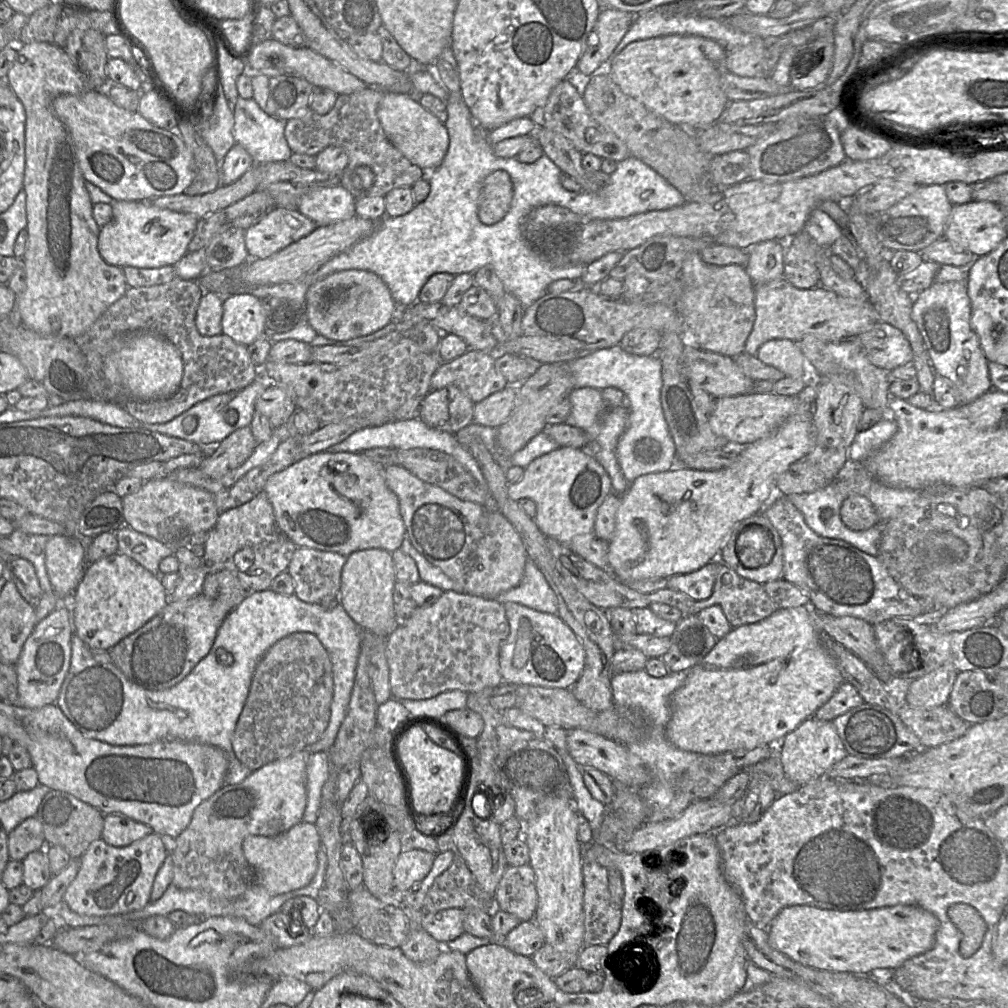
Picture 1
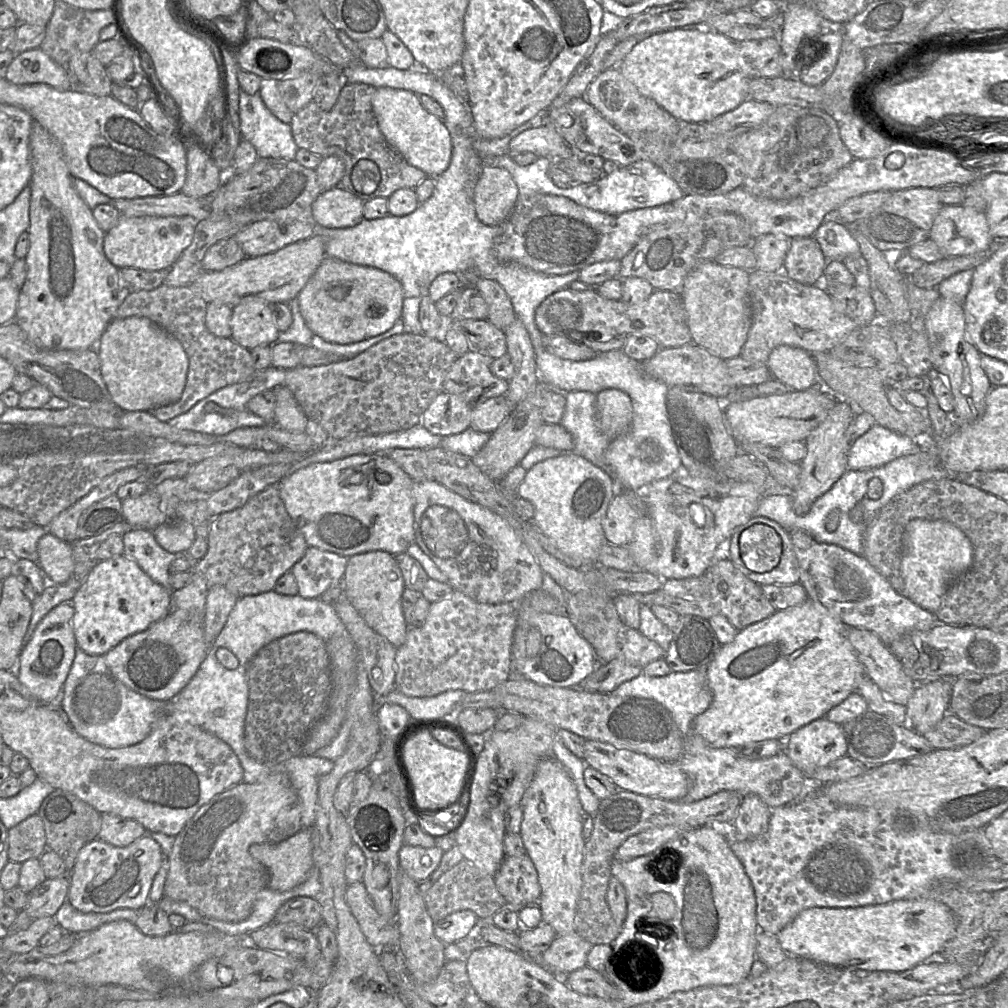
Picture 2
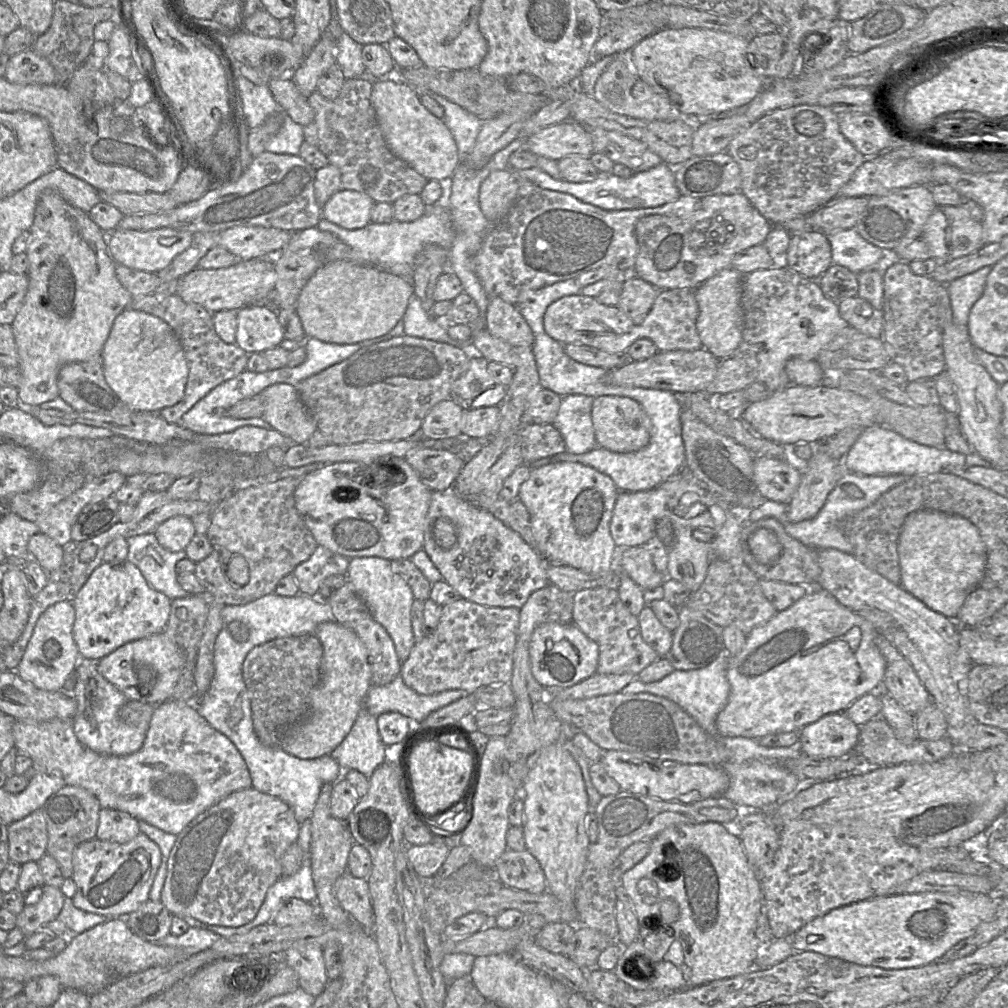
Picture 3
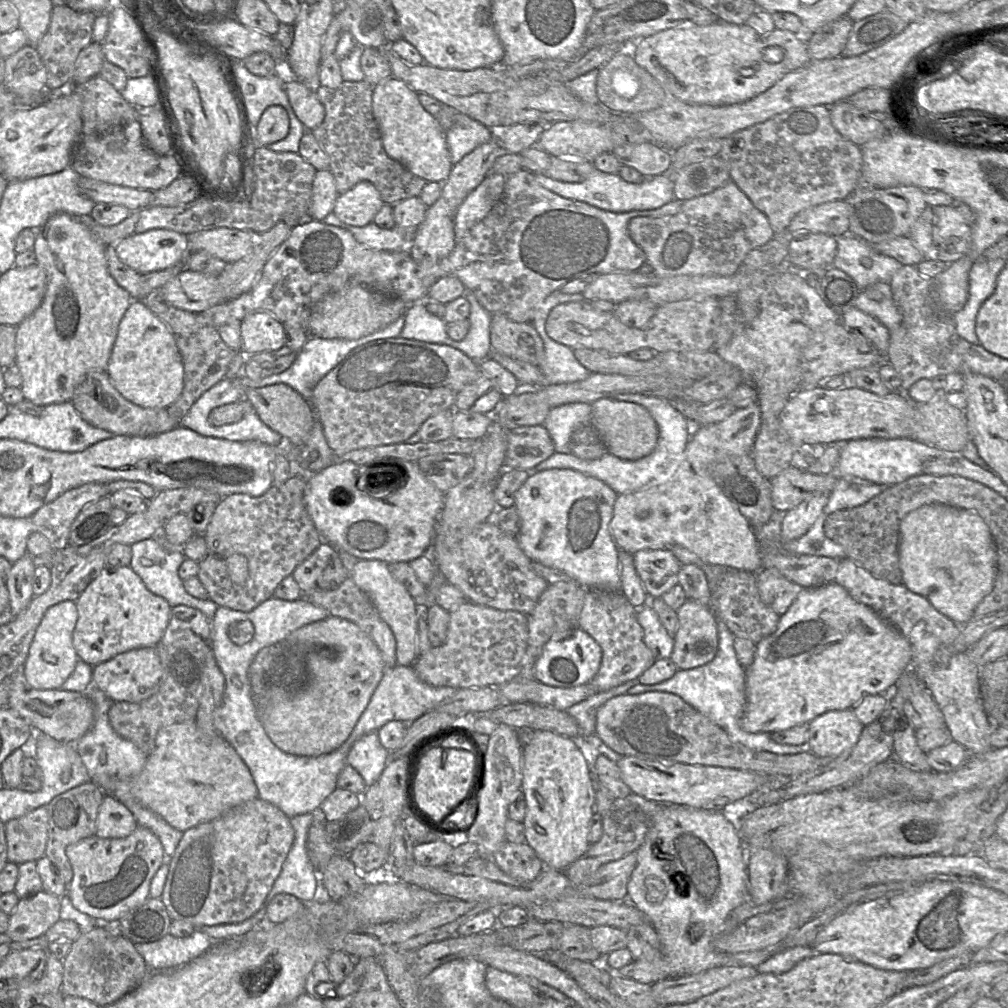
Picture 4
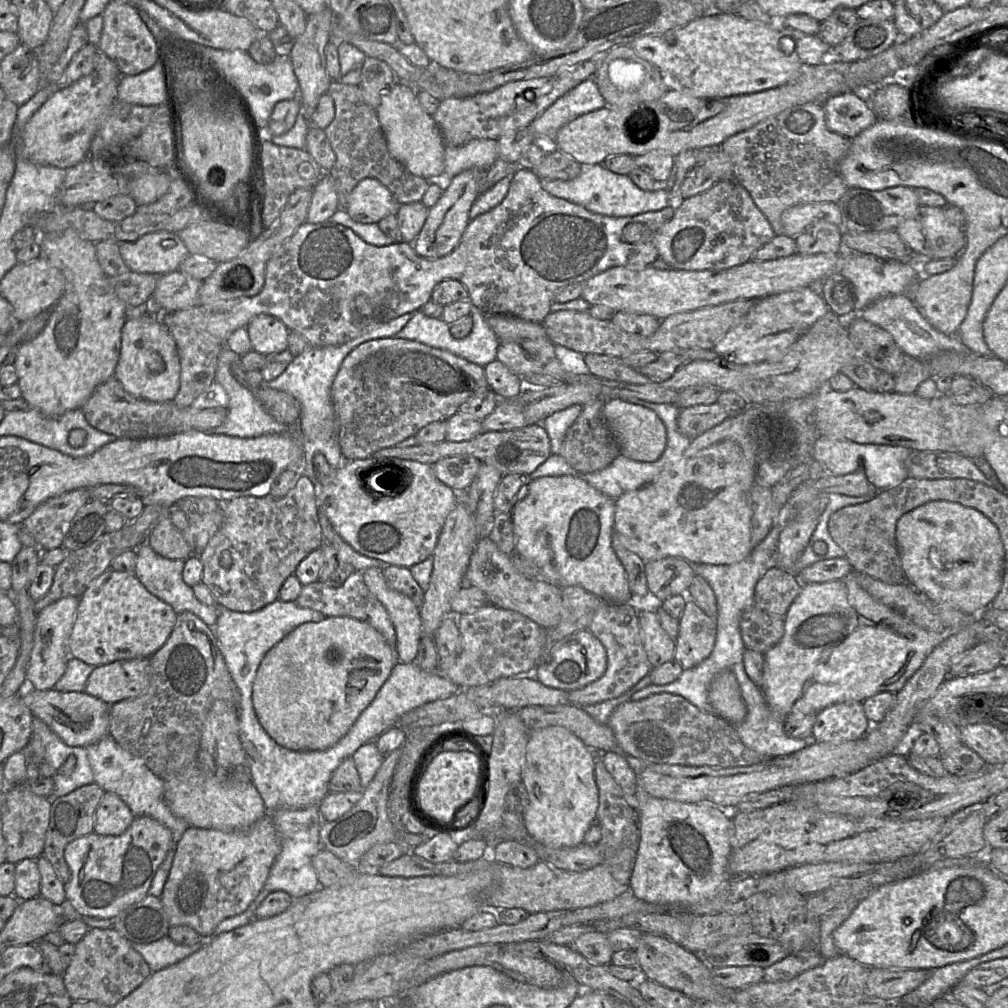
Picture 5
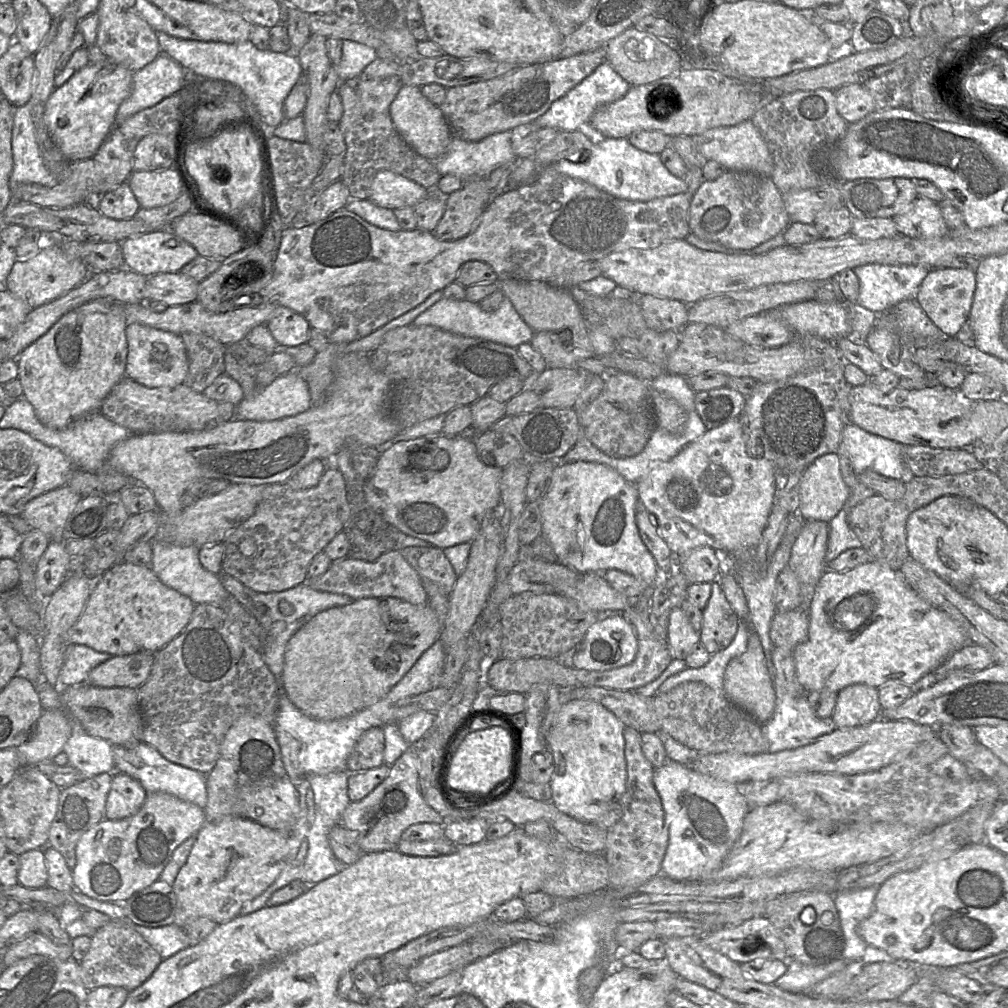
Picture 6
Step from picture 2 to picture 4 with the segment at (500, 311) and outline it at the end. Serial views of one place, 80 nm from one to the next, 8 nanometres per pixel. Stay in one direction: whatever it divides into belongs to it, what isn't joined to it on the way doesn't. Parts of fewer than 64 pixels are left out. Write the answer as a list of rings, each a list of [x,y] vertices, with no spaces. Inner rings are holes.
[[[493,314],[490,324],[492,351],[532,365],[544,358],[544,343],[531,323],[518,323],[505,315]]]

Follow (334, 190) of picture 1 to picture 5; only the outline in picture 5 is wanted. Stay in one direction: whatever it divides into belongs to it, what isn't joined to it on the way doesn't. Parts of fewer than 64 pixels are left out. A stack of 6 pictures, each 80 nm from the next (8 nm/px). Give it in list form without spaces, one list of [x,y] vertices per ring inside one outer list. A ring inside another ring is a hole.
[[[373,178],[362,179],[350,194],[345,211],[351,219],[358,223],[372,224],[378,223],[388,215],[395,215],[401,204],[399,204],[380,181]]]

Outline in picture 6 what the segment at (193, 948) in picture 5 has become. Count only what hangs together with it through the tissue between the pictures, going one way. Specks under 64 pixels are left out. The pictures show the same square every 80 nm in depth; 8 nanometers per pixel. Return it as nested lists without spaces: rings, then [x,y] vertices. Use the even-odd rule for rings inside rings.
[[[131,921],[127,923],[157,951],[162,960],[191,946],[184,928],[174,923],[155,928],[139,926]]]

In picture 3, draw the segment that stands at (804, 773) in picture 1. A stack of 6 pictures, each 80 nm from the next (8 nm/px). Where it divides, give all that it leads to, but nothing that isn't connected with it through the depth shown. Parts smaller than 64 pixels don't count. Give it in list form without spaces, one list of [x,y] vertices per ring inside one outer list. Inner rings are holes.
[[[844,712],[826,715],[799,730],[802,754],[819,758],[843,758],[855,749],[859,726]]]

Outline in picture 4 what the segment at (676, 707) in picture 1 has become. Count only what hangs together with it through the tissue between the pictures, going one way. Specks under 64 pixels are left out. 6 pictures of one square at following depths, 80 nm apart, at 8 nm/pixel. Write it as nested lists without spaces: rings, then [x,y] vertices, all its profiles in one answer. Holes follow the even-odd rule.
[[[833,581],[805,588],[779,617],[776,631],[756,644],[754,661],[745,668],[746,704],[741,727],[749,733],[774,733],[808,724],[828,711],[853,708],[868,695],[892,690],[911,667],[911,661],[909,641],[871,608],[856,601],[843,586]]]

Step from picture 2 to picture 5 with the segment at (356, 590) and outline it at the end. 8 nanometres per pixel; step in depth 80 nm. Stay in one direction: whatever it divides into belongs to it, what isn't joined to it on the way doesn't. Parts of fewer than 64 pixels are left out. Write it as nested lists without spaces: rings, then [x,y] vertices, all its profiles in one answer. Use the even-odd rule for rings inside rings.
[[[371,567],[362,572],[365,585],[384,605],[396,633],[396,650],[399,662],[413,663],[418,654],[423,635],[421,605],[392,589],[386,582],[381,567]]]

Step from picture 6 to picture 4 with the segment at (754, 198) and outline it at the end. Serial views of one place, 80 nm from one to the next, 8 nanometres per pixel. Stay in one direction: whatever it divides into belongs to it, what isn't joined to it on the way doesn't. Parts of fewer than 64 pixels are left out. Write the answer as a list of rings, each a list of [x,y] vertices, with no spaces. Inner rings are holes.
[[[731,180],[711,193],[685,200],[679,213],[660,218],[637,217],[628,224],[628,234],[644,251],[646,264],[657,276],[714,275],[730,276],[743,264],[746,255],[772,238],[775,234],[767,217],[759,211]]]

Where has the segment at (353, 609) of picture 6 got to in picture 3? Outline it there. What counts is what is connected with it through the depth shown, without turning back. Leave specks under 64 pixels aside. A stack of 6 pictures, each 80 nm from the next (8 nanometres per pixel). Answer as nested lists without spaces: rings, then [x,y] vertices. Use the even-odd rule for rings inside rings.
[[[337,621],[318,624],[314,633],[324,648],[321,677],[310,696],[307,716],[283,738],[281,748],[300,759],[330,755],[345,739],[372,686],[368,653],[359,636]]]

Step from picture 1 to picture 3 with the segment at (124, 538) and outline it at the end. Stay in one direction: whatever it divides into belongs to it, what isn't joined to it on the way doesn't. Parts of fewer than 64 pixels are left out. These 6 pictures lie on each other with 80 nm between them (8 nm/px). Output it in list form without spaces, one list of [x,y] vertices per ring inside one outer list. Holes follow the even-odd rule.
[[[153,533],[133,536],[126,541],[128,544],[126,560],[140,570],[153,589],[163,593],[171,601],[190,596],[179,585],[175,572],[177,562],[187,557],[184,551],[165,550]]]

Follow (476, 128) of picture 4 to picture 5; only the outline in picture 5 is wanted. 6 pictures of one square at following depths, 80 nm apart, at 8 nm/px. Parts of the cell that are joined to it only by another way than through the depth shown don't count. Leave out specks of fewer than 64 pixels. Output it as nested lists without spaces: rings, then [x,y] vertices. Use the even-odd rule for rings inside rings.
[[[474,139],[462,146],[446,145],[445,173],[453,178],[468,169],[488,168],[498,158],[497,140]]]

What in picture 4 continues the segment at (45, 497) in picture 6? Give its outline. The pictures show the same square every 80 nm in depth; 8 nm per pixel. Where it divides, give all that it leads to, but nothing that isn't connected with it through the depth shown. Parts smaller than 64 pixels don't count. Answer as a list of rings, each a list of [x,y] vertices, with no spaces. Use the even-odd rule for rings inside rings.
[[[88,483],[66,491],[32,515],[35,532],[45,536],[54,550],[61,550],[68,546],[70,527],[80,511],[109,495],[103,483]]]

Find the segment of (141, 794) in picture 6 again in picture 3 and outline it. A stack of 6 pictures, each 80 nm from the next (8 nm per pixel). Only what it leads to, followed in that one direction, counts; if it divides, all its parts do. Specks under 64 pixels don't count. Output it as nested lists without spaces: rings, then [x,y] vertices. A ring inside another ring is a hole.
[[[111,808],[100,809],[97,839],[124,844],[139,833],[138,820],[130,814]]]

